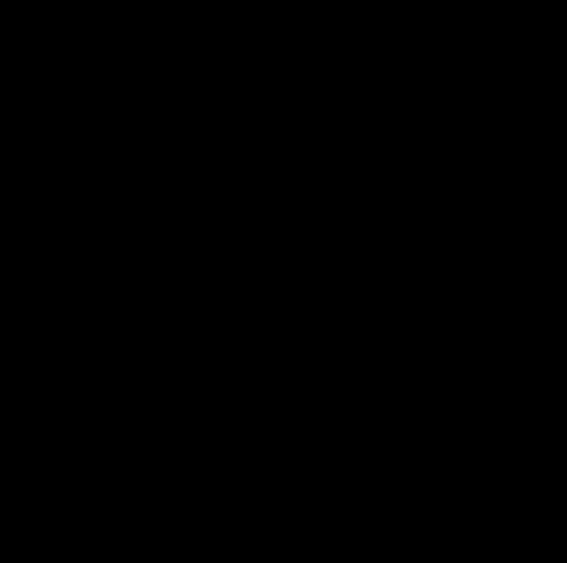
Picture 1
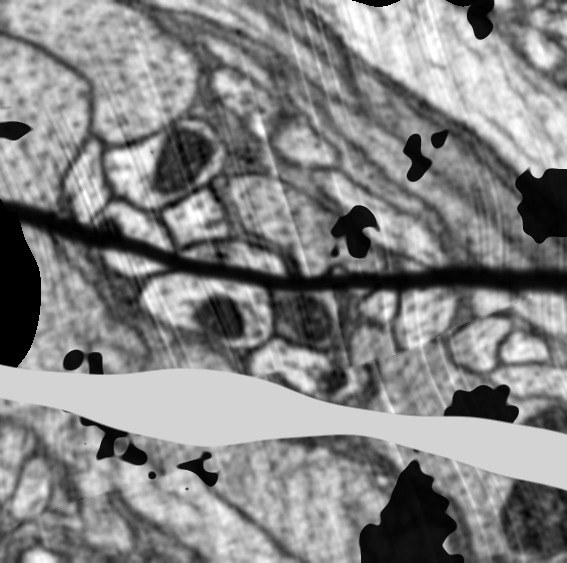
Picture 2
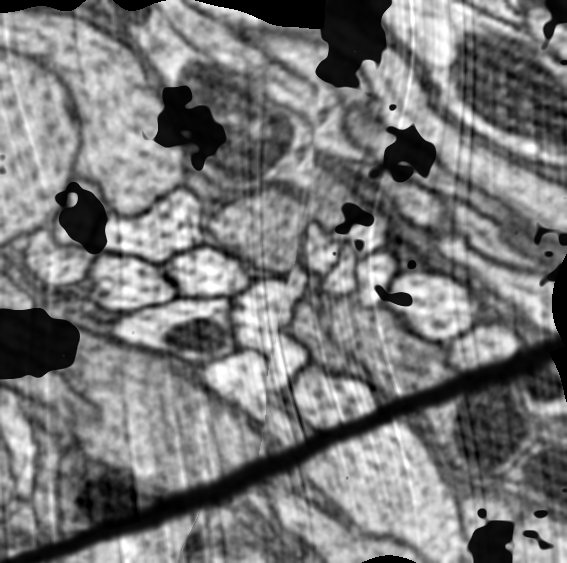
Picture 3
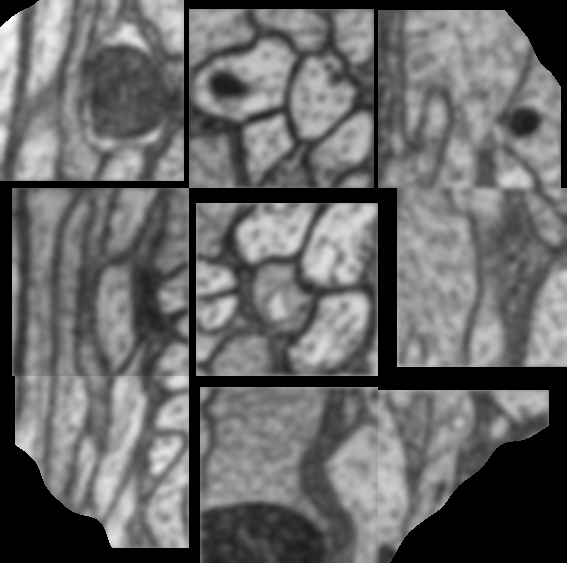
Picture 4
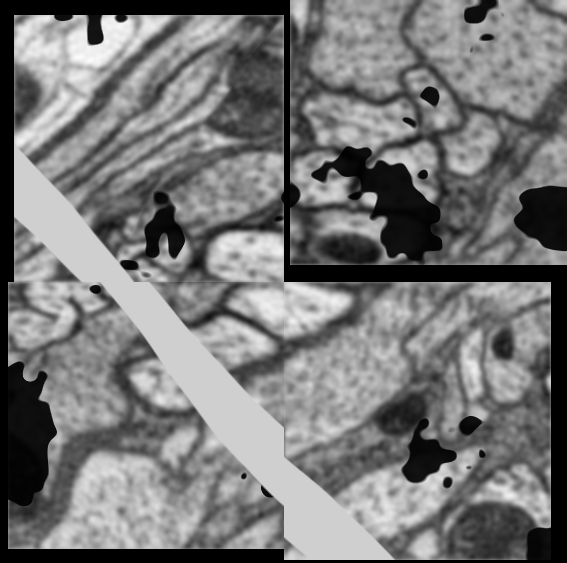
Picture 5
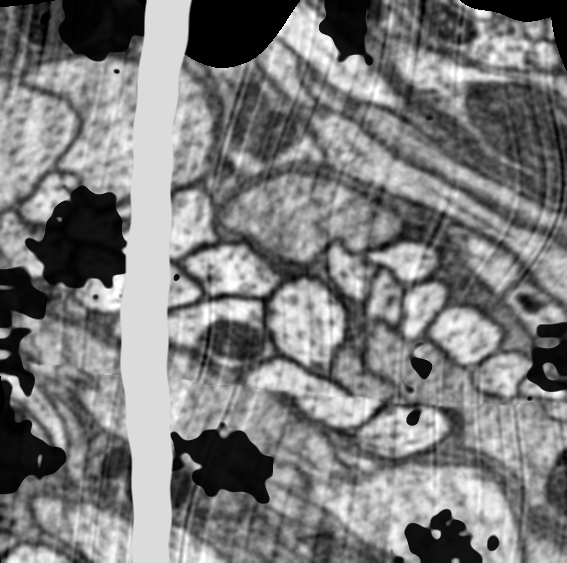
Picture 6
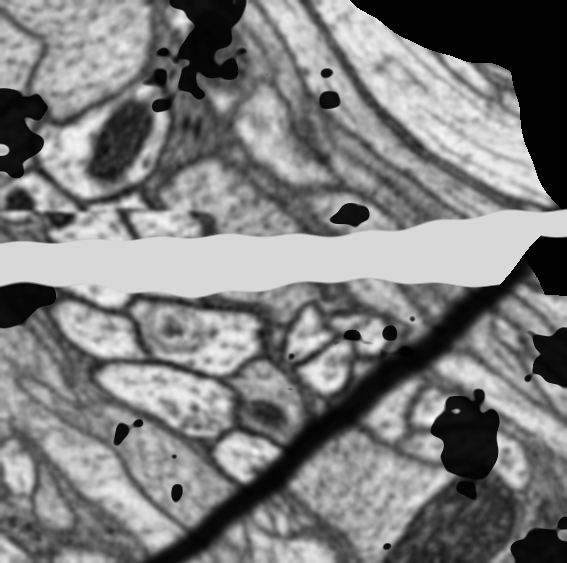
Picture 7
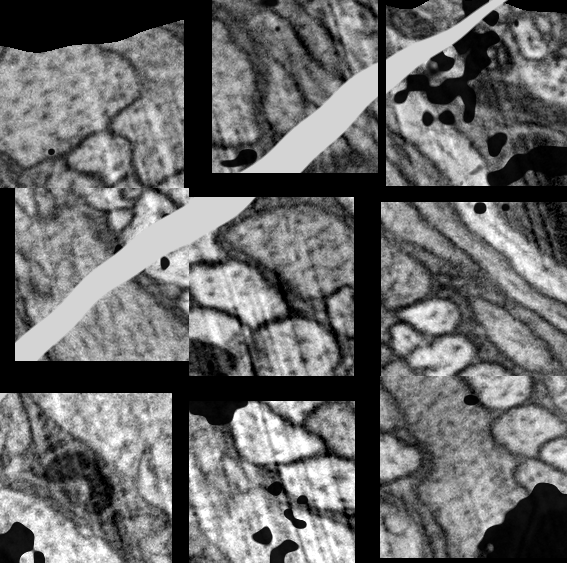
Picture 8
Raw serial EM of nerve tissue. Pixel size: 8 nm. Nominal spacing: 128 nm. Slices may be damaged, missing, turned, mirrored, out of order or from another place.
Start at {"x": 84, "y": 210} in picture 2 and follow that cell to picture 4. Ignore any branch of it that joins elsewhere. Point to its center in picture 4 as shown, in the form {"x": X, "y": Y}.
{"x": 306, "y": 32}

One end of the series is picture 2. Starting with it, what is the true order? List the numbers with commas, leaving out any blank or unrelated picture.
2, 7, 4, 5, 3, 6, 8

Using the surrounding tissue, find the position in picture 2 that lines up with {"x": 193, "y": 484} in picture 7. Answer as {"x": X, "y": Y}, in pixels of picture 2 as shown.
{"x": 262, "y": 458}

